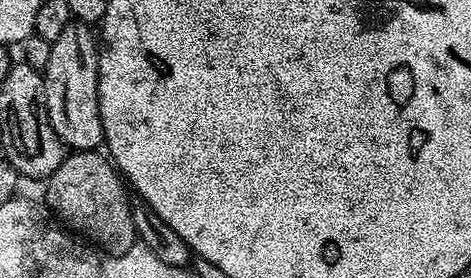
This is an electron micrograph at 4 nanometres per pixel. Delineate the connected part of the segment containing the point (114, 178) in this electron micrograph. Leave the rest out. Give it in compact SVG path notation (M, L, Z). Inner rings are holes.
M84 150L66 155L62 164L51 174L45 202L68 229L85 234L96 243L93 243L96 247L101 246L106 255L116 258L137 244L132 203L127 194L126 183L114 163L100 151Z

